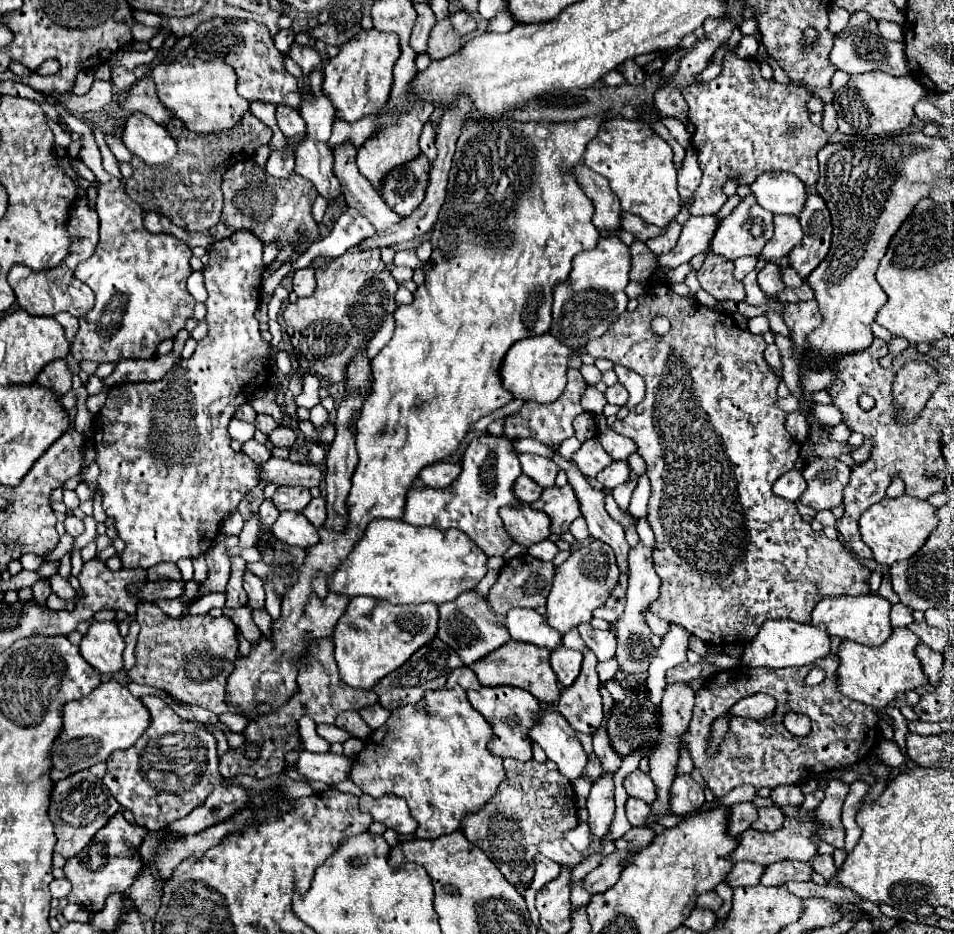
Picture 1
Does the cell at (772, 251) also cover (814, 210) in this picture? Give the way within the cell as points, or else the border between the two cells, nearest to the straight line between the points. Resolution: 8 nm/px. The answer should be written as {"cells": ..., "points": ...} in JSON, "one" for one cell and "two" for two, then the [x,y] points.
{"cells":"two","points":[[786,260],[789,256],[789,253],[797,245],[799,245],[799,243],[803,240],[804,237],[804,233],[798,217]]}

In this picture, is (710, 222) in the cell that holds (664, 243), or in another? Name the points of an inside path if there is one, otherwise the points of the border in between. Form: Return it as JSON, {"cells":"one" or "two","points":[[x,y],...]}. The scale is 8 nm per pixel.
{"cells":"two","points":[[656,258],[659,258],[662,254],[670,253],[677,246],[682,231],[682,226]]}

